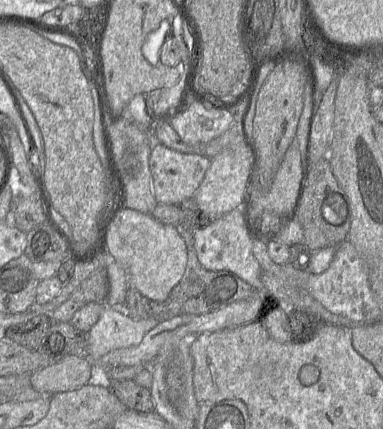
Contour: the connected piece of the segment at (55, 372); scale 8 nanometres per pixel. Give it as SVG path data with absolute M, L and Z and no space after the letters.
M69 355L30 374L31 386L42 395L76 390L92 383L92 361Z

